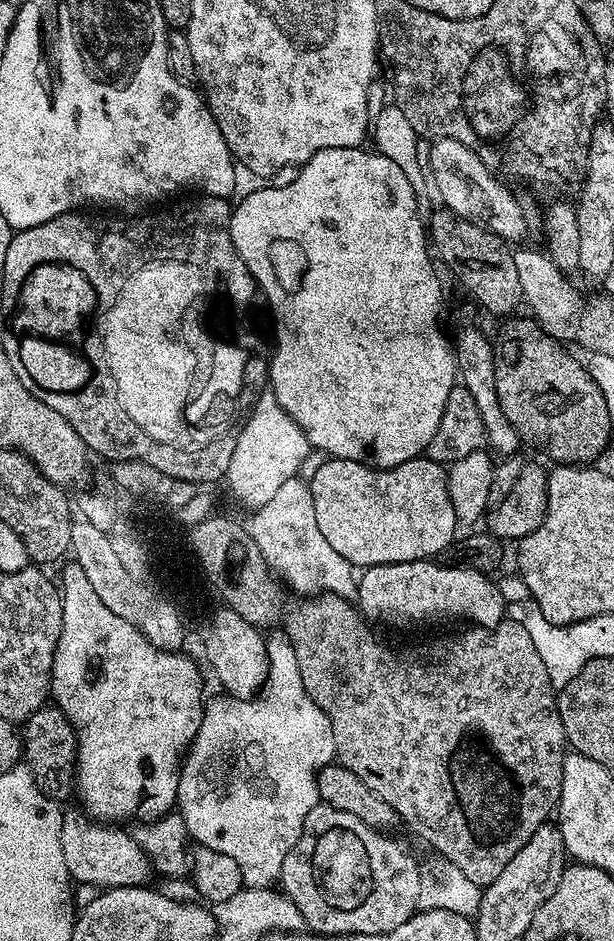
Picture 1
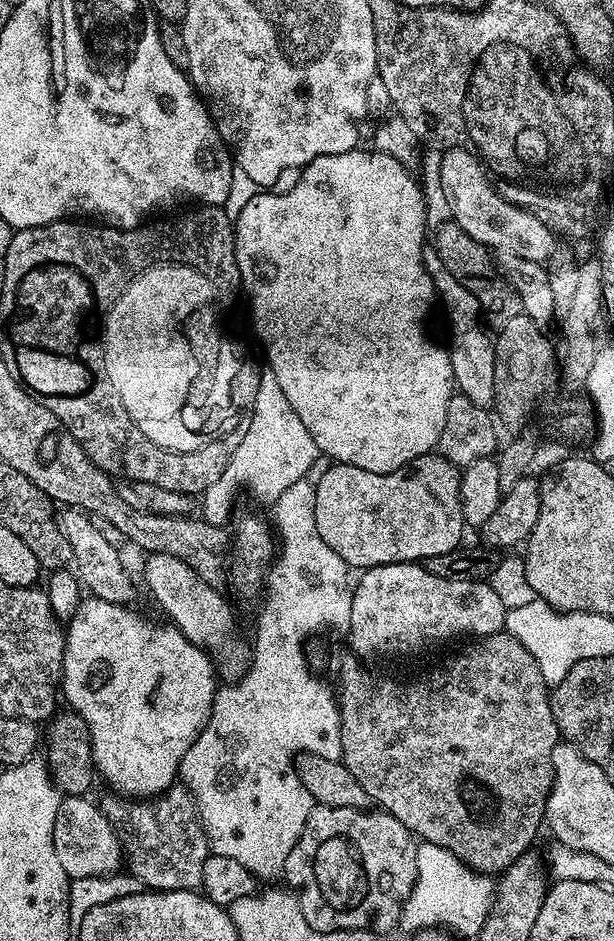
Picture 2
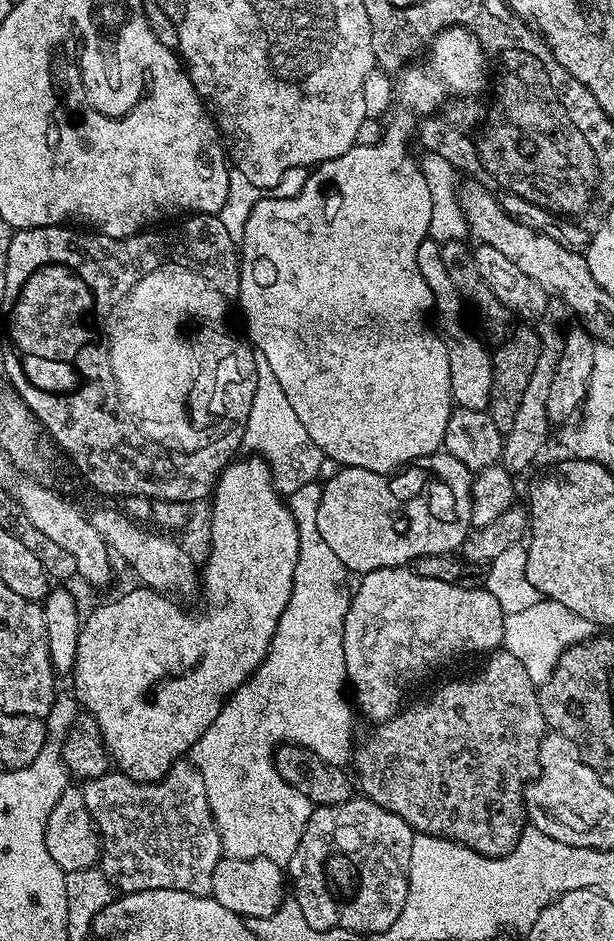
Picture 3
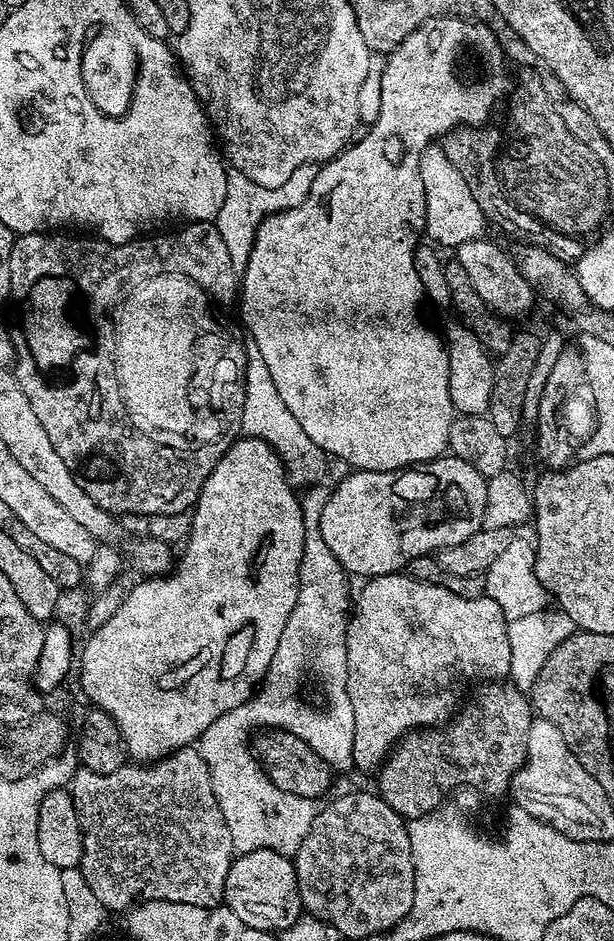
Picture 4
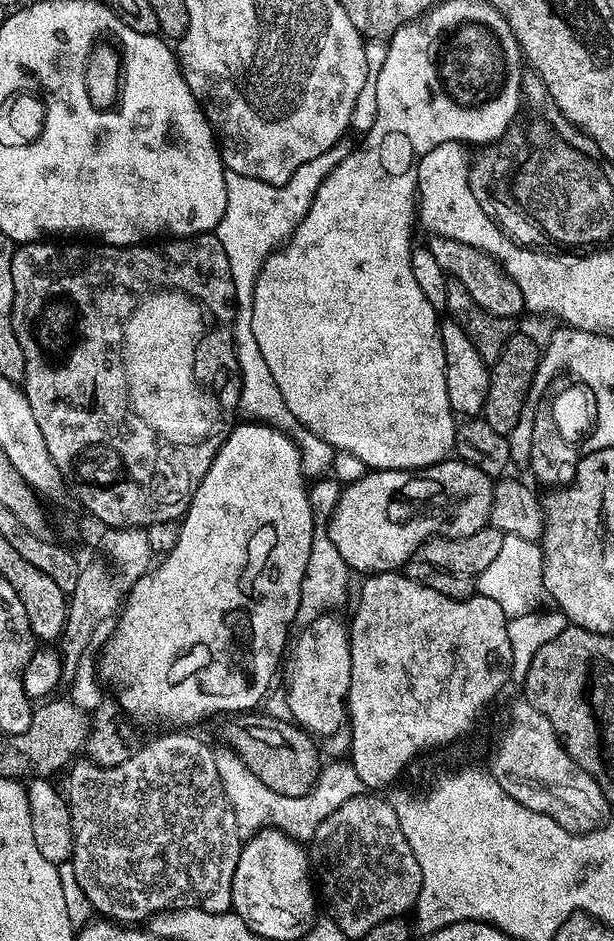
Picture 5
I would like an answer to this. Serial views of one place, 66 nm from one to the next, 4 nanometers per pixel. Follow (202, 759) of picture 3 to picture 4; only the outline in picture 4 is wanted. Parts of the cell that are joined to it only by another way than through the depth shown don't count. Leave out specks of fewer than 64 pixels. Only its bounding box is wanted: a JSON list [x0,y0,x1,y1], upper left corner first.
[198,482,354,857]

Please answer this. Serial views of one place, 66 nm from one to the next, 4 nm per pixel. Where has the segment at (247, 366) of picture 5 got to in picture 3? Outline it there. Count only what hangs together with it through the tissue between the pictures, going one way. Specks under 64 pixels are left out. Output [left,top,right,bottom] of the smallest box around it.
[242,358,325,496]

